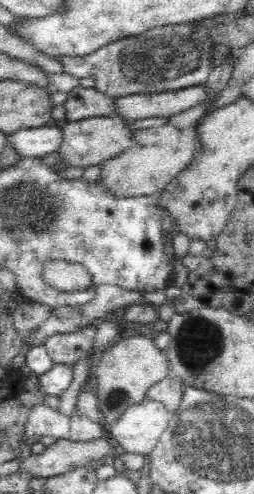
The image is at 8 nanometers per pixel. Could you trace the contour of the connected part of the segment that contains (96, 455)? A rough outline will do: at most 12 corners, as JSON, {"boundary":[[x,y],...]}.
{"boundary":[[107,434],[57,439],[22,468],[53,477],[121,453]]}

